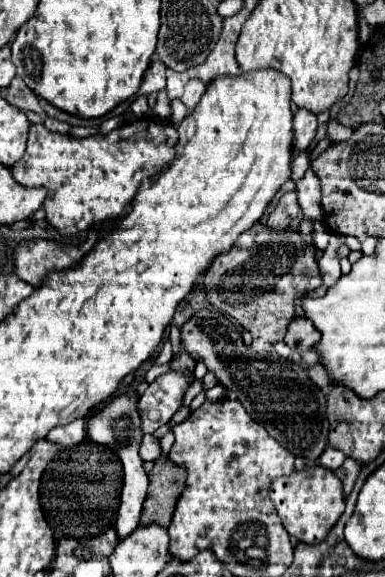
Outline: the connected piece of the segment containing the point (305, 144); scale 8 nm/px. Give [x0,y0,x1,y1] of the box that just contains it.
[294,109,318,155]

